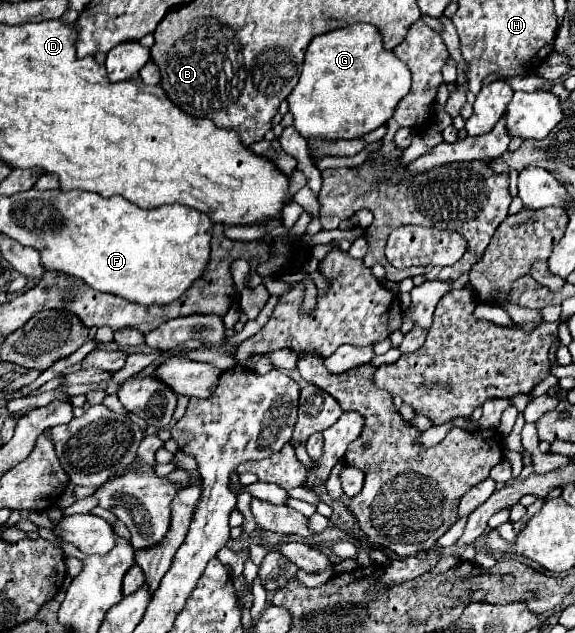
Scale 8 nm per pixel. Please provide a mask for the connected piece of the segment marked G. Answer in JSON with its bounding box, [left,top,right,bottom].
[288,24,410,140]

